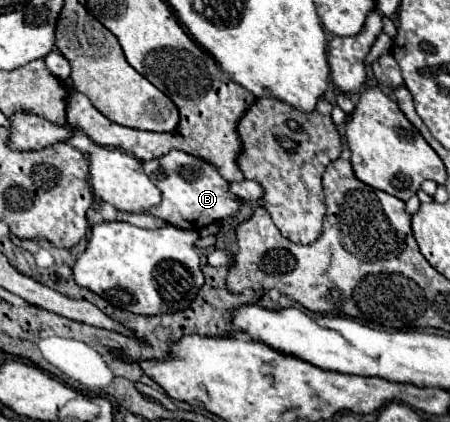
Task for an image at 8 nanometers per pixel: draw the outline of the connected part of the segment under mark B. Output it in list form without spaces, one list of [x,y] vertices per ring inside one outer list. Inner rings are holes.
[[[171,149],[167,155],[145,161],[143,165],[145,165],[145,173],[153,177],[153,183],[163,193],[161,203],[155,205],[149,213],[159,219],[165,219],[167,223],[179,229],[201,231],[211,223],[237,215],[241,209],[241,199],[229,191],[229,181],[225,181],[219,175],[219,171],[201,157]]]

